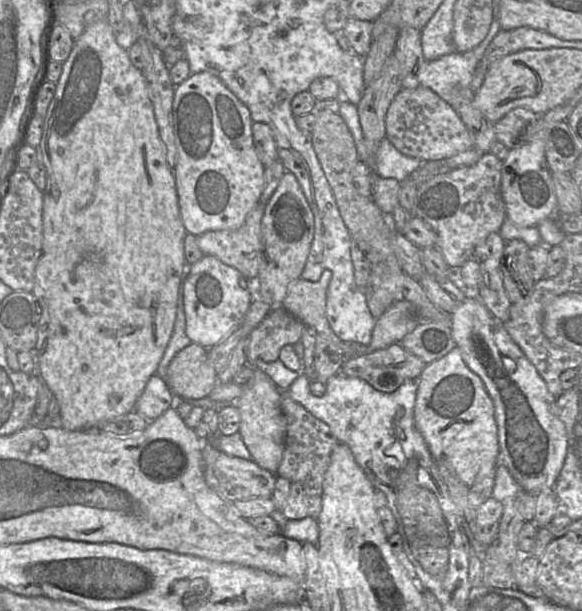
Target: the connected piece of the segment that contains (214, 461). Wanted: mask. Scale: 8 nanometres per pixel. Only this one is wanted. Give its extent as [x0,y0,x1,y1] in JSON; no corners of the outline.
[202,444,276,501]

